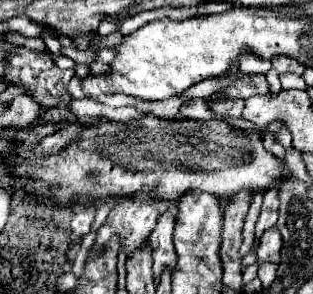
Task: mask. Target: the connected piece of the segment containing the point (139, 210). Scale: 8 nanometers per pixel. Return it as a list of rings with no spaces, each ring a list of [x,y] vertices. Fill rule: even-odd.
[[[140,194],[140,196],[132,198],[132,200],[122,200],[122,202],[118,202],[118,204],[110,210],[106,224],[98,230],[96,240],[94,240],[94,246],[92,246],[92,250],[90,250],[90,258],[96,258],[98,254],[102,254],[112,236],[118,236],[118,240],[120,240],[120,250],[124,250],[126,258],[130,258],[138,248],[142,248],[142,246],[148,244],[150,234],[152,234],[152,230],[154,230],[154,226],[156,226],[156,222],[158,222],[160,214],[168,212],[170,208],[174,208],[174,204],[170,204],[170,202],[154,202],[154,200],[150,200],[146,194]]]

